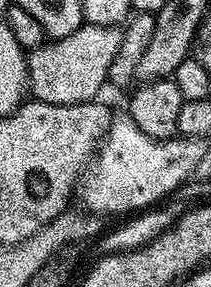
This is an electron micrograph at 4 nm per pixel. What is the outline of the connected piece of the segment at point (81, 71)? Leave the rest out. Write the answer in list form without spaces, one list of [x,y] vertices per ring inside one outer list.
[[[84,23],[66,37],[31,48],[27,52],[29,92],[41,103],[74,105],[93,102],[108,83],[110,63],[118,53],[120,34],[115,27]]]

